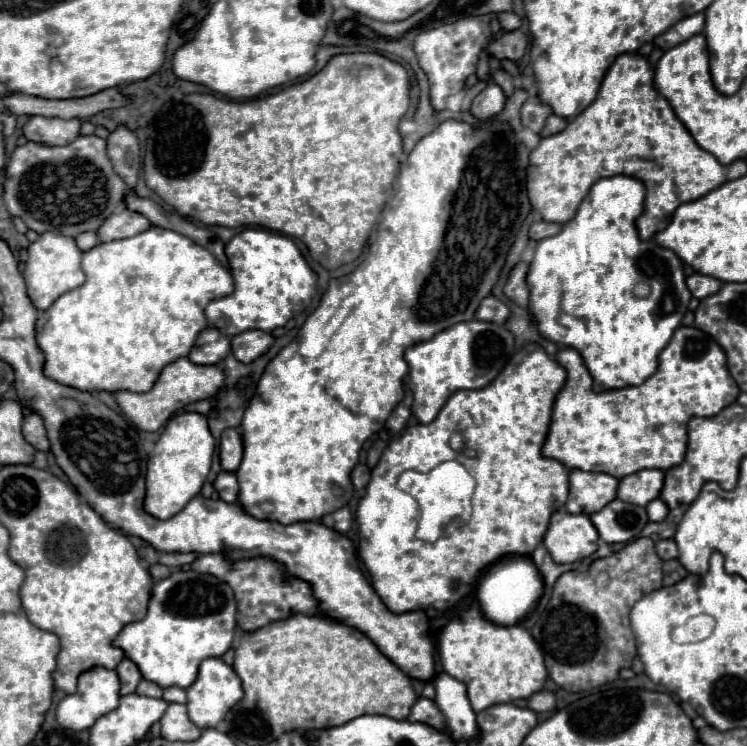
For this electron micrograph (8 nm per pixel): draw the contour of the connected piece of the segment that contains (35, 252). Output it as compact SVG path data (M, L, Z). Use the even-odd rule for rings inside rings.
M44 232L38 236L36 242L28 246L24 280L26 280L28 296L38 310L46 310L58 296L84 284L84 272L80 268L80 260L82 260L82 252L76 246L76 240L70 236L58 236L56 232Z

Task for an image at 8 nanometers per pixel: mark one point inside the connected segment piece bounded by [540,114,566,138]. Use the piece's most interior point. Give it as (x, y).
(554, 125)

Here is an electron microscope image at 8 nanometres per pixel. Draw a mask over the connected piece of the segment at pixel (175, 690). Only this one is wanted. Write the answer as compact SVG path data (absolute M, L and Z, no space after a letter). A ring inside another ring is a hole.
M170 686L164 690L164 696L162 696L166 702L178 702L178 704L184 704L186 702L186 690L184 688L178 688L178 686Z

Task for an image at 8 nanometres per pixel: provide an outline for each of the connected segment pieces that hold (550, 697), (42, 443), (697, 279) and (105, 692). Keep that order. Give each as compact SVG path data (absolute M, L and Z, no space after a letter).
M542 690L542 692L536 692L534 696L528 698L528 708L534 710L534 712L548 712L556 706L556 698L552 692L548 690Z
M30 414L24 418L24 426L22 426L24 438L28 444L32 444L36 450L46 452L50 448L48 438L46 438L46 428L42 424L42 418L38 414Z
M692 274L692 276L686 280L686 284L688 284L692 296L698 298L698 300L702 300L702 298L706 298L706 296L712 296L712 294L718 292L720 286L722 286L720 280L712 278L712 276L704 276L704 274Z
M92 668L78 678L78 692L60 700L56 708L56 720L68 730L88 730L100 716L112 712L120 700L120 682L116 670Z

